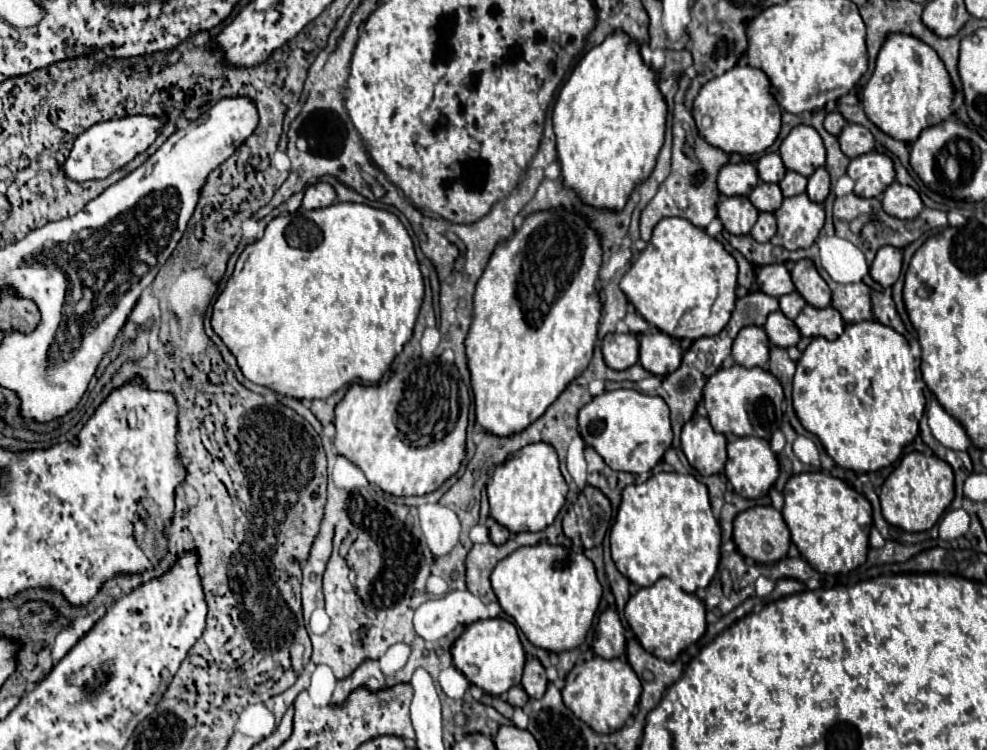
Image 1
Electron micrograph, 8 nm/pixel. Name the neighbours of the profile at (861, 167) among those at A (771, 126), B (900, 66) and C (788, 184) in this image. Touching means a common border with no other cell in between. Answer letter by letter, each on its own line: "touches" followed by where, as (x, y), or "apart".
A: apart
B: apart
C: apart

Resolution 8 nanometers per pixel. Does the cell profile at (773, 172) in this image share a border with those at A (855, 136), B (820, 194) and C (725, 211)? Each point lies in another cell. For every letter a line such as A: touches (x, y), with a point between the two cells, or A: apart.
A: apart
B: apart
C: apart

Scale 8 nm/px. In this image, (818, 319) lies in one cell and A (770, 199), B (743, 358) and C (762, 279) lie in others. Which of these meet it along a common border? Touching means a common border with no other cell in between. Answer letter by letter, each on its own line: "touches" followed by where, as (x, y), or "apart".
A: apart
B: apart
C: apart

